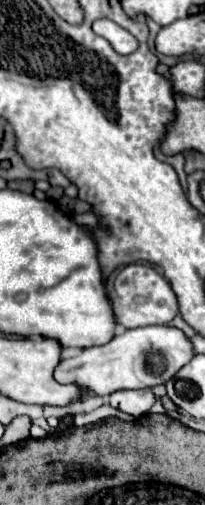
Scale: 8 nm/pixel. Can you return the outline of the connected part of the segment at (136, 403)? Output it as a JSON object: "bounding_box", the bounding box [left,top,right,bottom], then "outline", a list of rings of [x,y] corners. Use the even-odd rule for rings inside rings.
{"bounding_box":[108,389,154,417],"outline":[[[138,389],[138,391],[116,391],[108,397],[108,403],[124,413],[130,413],[134,417],[146,415],[154,403],[154,395],[150,389]]]}

